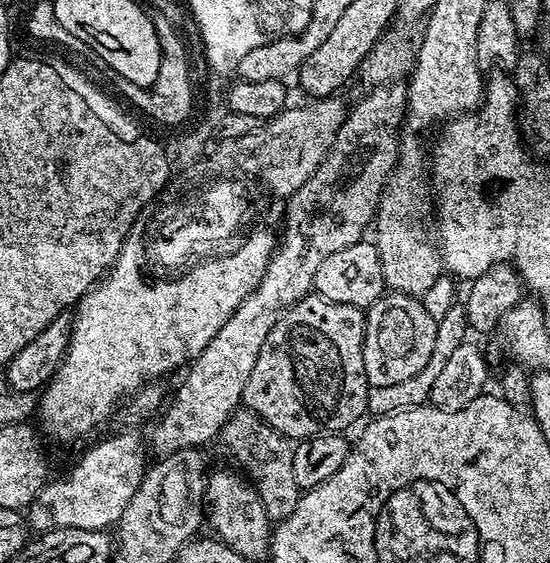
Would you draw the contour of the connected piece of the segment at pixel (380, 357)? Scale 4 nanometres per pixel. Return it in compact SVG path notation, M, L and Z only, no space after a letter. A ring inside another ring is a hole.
M388 291L380 296L378 301L374 301L366 309L364 317L364 348L362 349L362 361L366 369L366 377L369 384L374 387L382 385L395 385L397 381L407 381L408 378L414 377L414 373L418 373L418 369L422 369L422 365L426 365L426 361L430 361L430 353L434 353L434 337L436 336L436 319L430 317L430 313L426 313L423 302L417 296L403 295L400 291Z

